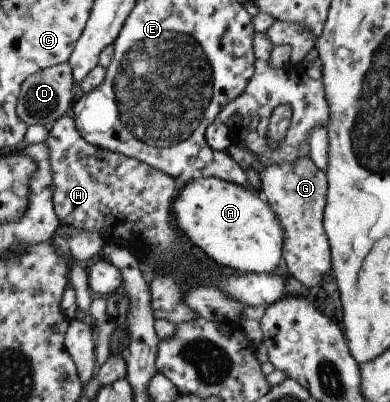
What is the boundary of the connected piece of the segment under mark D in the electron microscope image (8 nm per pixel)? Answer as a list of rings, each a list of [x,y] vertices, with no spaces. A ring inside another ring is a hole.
[[[60,63],[31,74],[22,83],[16,112],[20,120],[28,127],[37,125],[44,128],[46,124],[52,124],[62,116],[71,113],[72,105],[78,101],[78,97],[79,94],[69,63]]]

